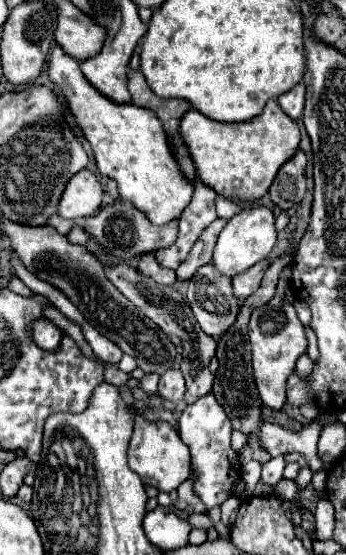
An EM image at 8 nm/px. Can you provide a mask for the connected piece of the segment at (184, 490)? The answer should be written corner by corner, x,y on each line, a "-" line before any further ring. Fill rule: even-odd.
188,479
188,481
184,481
184,483
178,487
178,497
180,497
182,501
186,501
186,503
188,503
188,507
192,507
192,509
194,509
194,513
206,511
206,509
202,509
202,503
194,497
194,493
192,493
192,489
190,489
190,479

